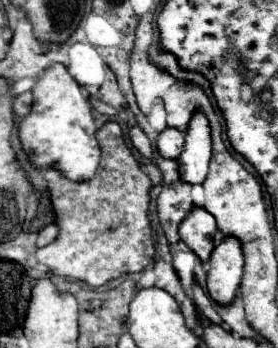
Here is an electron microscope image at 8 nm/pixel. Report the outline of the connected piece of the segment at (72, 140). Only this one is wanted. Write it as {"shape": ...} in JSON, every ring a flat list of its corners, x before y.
{"shape":[[55,63,45,69,33,87,33,107,27,117,23,117,19,125,19,139,23,143,25,153,31,157,29,161,35,167,55,165,63,171,71,181,85,181,97,173,99,167,99,145,95,139,95,121,91,115,89,99,81,93,79,83,71,77,65,65]]}

